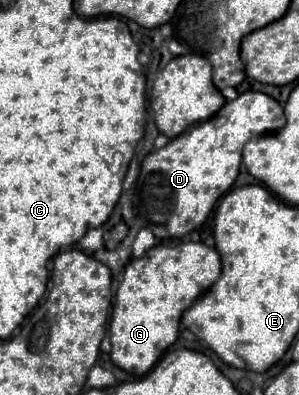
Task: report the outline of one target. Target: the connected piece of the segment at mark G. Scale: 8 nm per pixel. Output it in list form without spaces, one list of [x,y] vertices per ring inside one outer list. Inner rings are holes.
[[[183,241],[175,247],[161,244],[142,260],[132,260],[122,273],[108,326],[112,363],[134,378],[144,378],[164,352],[178,341],[184,310],[210,290],[220,274],[220,252],[202,242]]]

